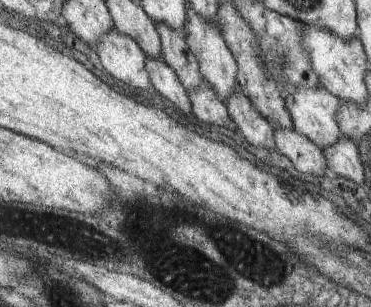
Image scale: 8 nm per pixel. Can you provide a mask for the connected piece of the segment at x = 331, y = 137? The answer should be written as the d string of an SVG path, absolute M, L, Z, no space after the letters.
M290 86L284 97L286 107L292 116L294 128L309 137L320 149L334 145L343 135L338 121L338 111L342 100L328 88L318 86Z

